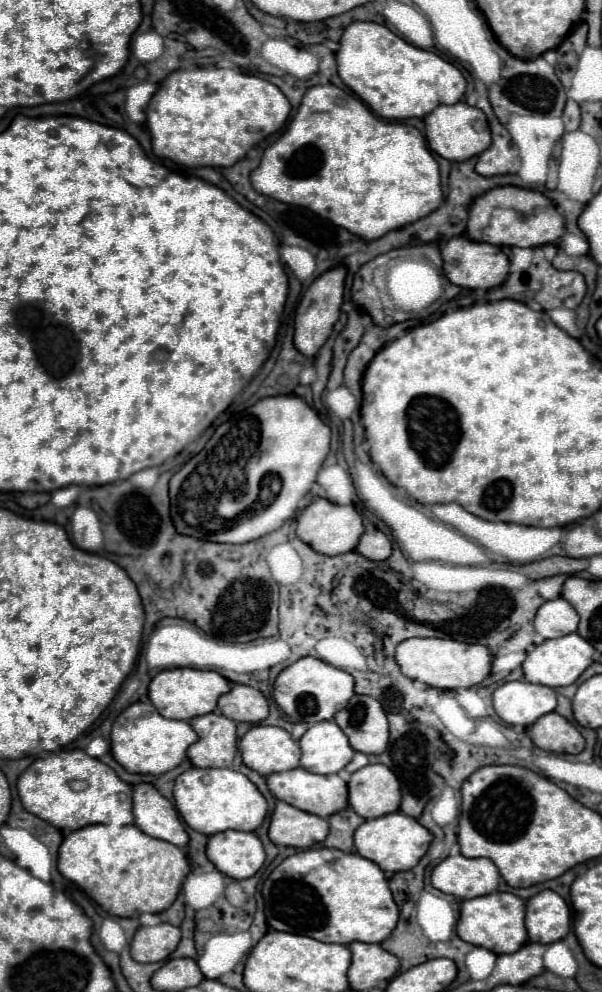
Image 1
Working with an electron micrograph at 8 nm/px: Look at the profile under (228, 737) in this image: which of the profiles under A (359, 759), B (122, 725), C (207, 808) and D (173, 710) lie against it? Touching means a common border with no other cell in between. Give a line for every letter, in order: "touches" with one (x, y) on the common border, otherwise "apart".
A: apart
B: touches (195, 741)
C: touches (211, 767)
D: touches (202, 715)

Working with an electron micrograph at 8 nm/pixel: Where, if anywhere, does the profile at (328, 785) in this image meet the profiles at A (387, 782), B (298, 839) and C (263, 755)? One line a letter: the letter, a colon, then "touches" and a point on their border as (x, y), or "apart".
A: touches (347, 792)
B: touches (302, 809)
C: touches (283, 771)

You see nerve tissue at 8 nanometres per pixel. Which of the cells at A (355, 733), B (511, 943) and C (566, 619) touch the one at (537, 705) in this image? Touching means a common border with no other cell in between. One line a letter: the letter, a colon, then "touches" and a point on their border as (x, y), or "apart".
A: apart
B: apart
C: apart

